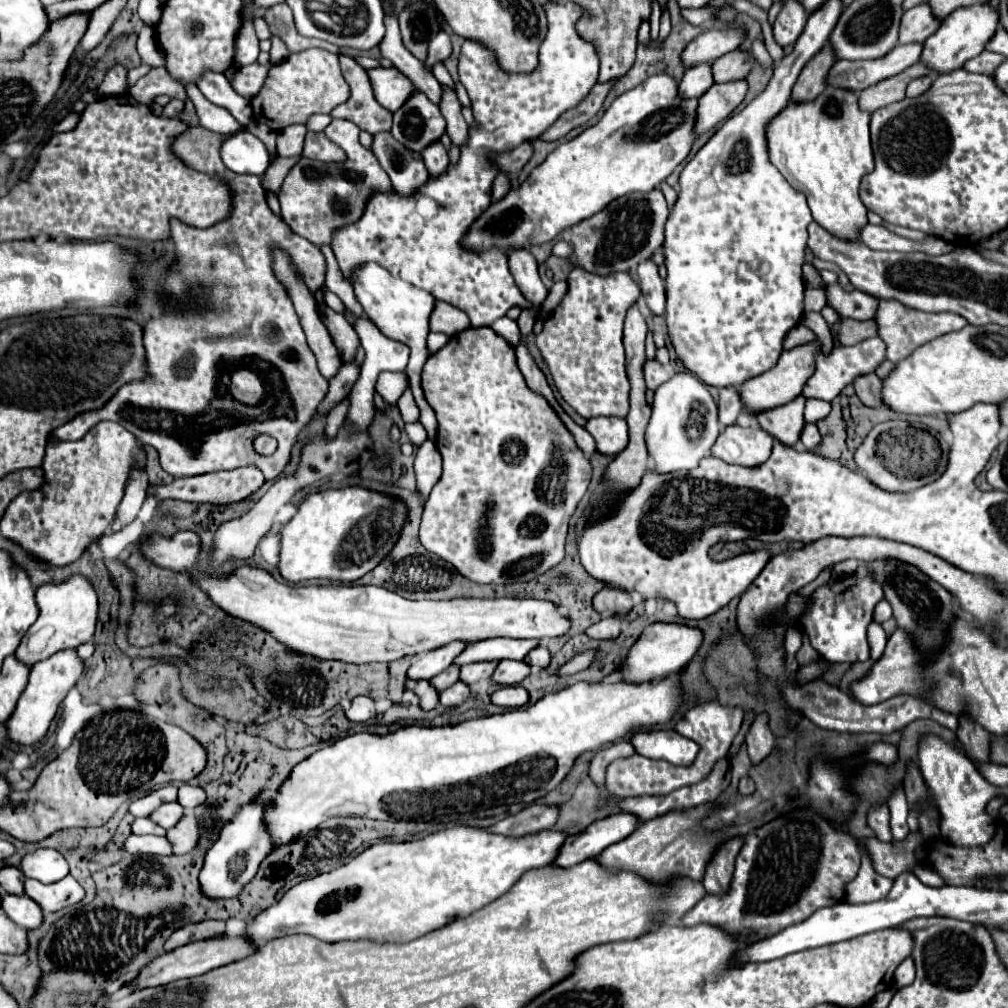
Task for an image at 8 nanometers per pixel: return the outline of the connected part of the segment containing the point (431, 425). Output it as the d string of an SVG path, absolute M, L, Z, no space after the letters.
M363 262L353 270L353 290L355 290L357 302L363 306L363 312L373 320L373 324L381 330L381 334L385 334L387 338L399 340L399 342L403 342L411 348L411 358L409 358L409 364L405 368L405 374L409 378L415 402L421 410L419 420L427 428L429 440L435 440L437 418L433 414L433 408L425 402L425 396L423 396L423 390L421 390L421 368L423 368L423 364L429 356L425 340L427 340L427 334L429 334L429 314L433 310L435 298L429 292L393 276L379 262Z

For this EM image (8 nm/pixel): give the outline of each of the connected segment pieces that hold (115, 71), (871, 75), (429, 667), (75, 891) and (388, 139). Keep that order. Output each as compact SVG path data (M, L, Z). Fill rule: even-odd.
M117 64L115 68L111 68L105 76L105 80L101 82L101 86L97 88L99 96L117 96L123 92L123 66Z
M905 44L895 46L889 54L877 58L877 60L837 60L833 68L829 70L829 78L835 78L835 86L851 92L861 92L889 76L895 76L897 72L903 72L905 68L919 62L923 46L921 44ZM849 72L845 80L837 80L837 74Z
M453 642L453 646L441 646L441 650L431 650L421 656L417 668L409 668L407 678L411 680L429 680L451 666L453 658L465 648L465 642Z
M69 874L53 884L43 884L39 880L25 880L25 894L41 906L43 914L49 914L81 902L85 898L85 888Z
M391 132L375 134L371 150L381 162L381 168L389 174L393 188L401 194L413 194L413 190L429 178L423 158L415 158L413 150L395 140Z

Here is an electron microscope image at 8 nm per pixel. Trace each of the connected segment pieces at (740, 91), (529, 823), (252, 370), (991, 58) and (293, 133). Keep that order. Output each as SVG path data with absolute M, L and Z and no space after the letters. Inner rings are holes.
M727 82L727 84L713 84L701 98L697 106L697 120L695 120L695 134L701 136L729 118L729 114L741 104L747 94L747 82Z
M531 804L523 808L517 814L511 814L503 820L499 820L491 830L497 830L499 834L509 834L509 836L521 836L533 830L543 830L543 828L553 828L557 818L559 818L561 806L557 804Z
M187 126L187 130L171 144L175 156L187 166L219 178L233 192L229 218L213 224L211 228L189 226L177 218L171 218L169 222L171 236L175 240L177 266L167 278L167 292L173 302L187 302L187 292L195 284L201 284L213 292L211 310L203 314L173 314L149 320L143 338L147 348L145 378L121 386L103 408L77 414L71 422L57 428L53 436L59 440L81 440L99 420L113 420L133 432L141 444L157 448L163 470L173 478L247 466L247 454L255 454L253 464L263 470L265 480L275 480L289 460L289 452L299 430L323 402L329 384L317 368L317 358L307 344L297 312L293 310L293 302L289 302L285 288L273 278L269 248L281 246L283 250L289 250L289 256L297 262L297 268L301 268L305 282L309 282L309 290L313 292L325 282L325 258L317 246L295 234L289 224L269 208L259 176L235 174L225 168L219 154L223 140L223 134L211 132L203 126ZM259 434L269 434L279 442L275 454L265 456L255 452L253 442Z
M985 50L985 52L979 54L979 58L969 60L969 62L965 64L965 70L969 70L969 72L985 72L985 74L991 74L991 72L995 72L995 70L999 68L999 64L1003 64L1005 60L1007 60L1005 56Z
M291 124L277 132L277 154L281 158L293 158L303 152L303 140L305 140L307 128L305 124Z

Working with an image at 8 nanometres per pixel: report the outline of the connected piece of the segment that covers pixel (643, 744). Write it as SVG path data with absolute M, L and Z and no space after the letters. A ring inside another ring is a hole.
M675 730L637 732L631 742L637 754L653 760L667 760L675 766L691 766L699 754L699 744Z

